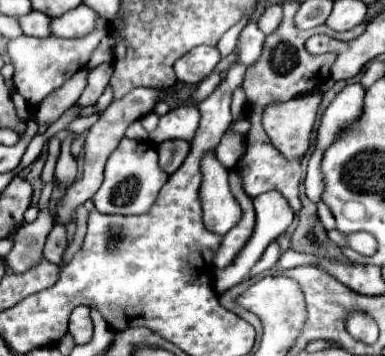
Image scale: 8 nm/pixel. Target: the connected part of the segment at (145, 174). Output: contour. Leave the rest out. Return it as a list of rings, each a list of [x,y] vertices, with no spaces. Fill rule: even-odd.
[[[122,138],[118,148],[110,154],[106,162],[104,182],[92,200],[96,210],[102,214],[146,214],[166,180],[168,174],[158,168],[158,154],[152,142],[136,142],[130,138]]]

